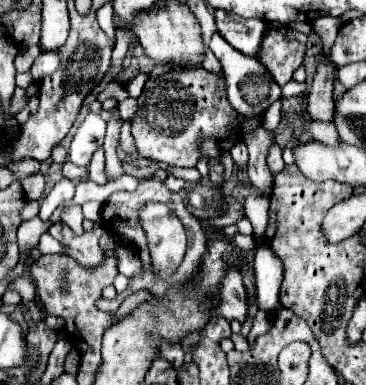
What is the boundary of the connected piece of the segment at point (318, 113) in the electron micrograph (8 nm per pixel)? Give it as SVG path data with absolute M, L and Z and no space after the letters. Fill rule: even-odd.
M325 62L317 68L313 88L307 96L307 114L311 120L331 122L333 120L333 78L335 78L335 66Z

